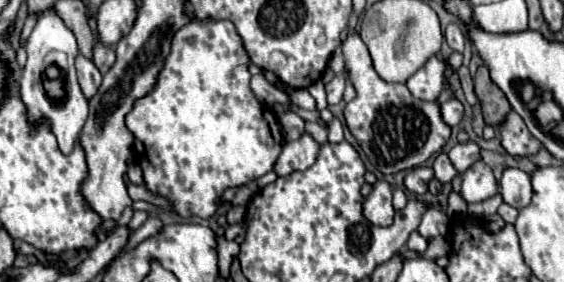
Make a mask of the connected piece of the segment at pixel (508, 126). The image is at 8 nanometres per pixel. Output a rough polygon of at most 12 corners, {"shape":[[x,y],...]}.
{"shape":[[515,111],[507,115],[501,143],[511,155],[527,157],[541,143]]}

